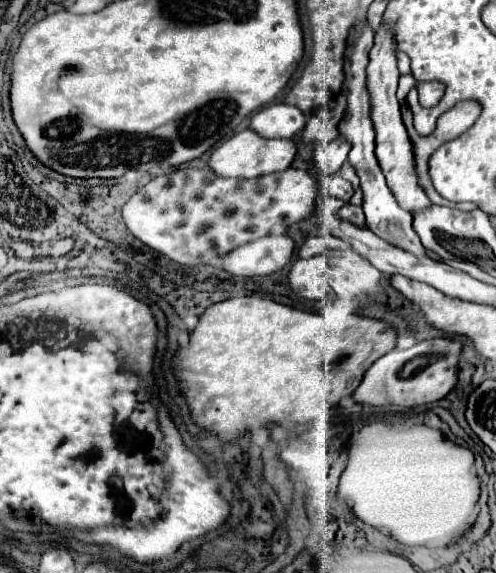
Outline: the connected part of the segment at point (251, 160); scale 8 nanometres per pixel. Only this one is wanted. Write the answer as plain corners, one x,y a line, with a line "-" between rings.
243,130
213,150
209,158
209,168
221,178
247,178
249,180
249,178
259,178
259,176
289,168
293,156
295,156
295,142
265,140
265,138
259,138
253,130

